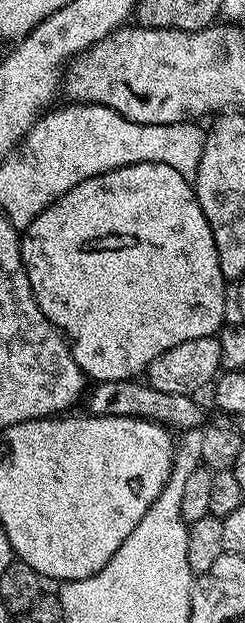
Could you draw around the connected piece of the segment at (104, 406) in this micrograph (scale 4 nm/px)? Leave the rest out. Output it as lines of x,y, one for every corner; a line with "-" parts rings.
137,378
116,380
115,382
98,380
83,397
84,411
90,416
118,416
136,420
154,420
156,424
166,425
173,430
201,428
206,423
205,412
195,401
193,396
165,394
163,390
155,390
149,383
142,382

